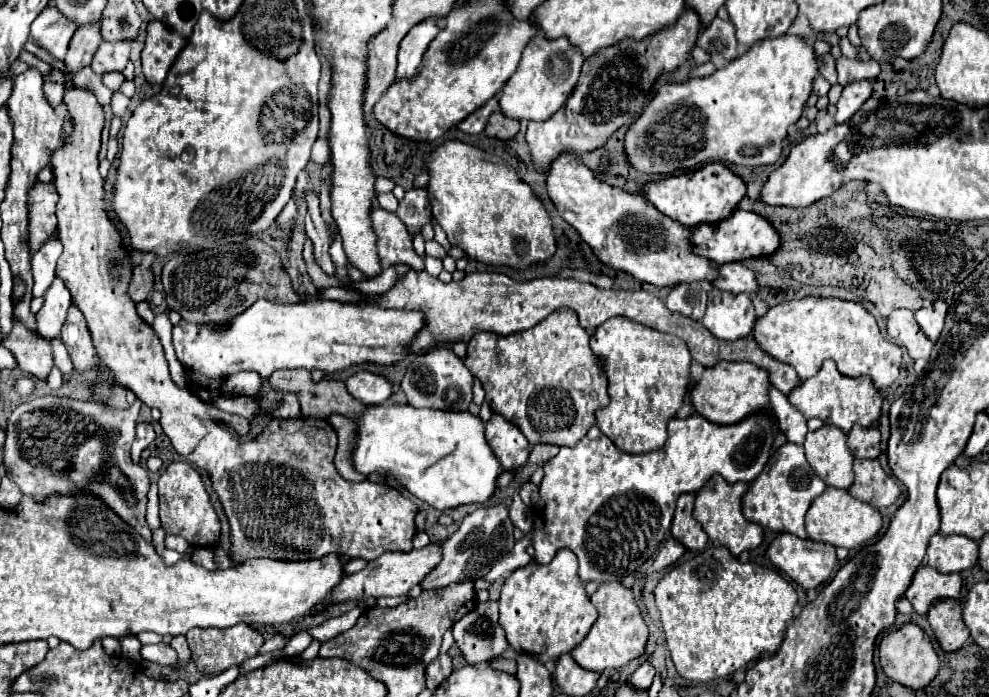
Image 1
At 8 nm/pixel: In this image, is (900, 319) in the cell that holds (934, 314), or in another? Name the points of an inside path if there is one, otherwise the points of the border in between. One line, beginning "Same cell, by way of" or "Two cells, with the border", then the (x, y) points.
Two cells, with the border (915, 312), (916, 322), (918, 322), (920, 328), (924, 331), (924, 334), (932, 342), (935, 343)

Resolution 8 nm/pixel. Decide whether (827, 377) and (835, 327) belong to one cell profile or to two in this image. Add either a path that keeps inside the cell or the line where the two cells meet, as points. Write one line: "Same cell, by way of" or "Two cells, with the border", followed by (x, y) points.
Two cells, with the border (802, 380), (816, 375), (827, 359), (832, 359), (844, 376), (849, 376), (850, 378), (868, 376)

